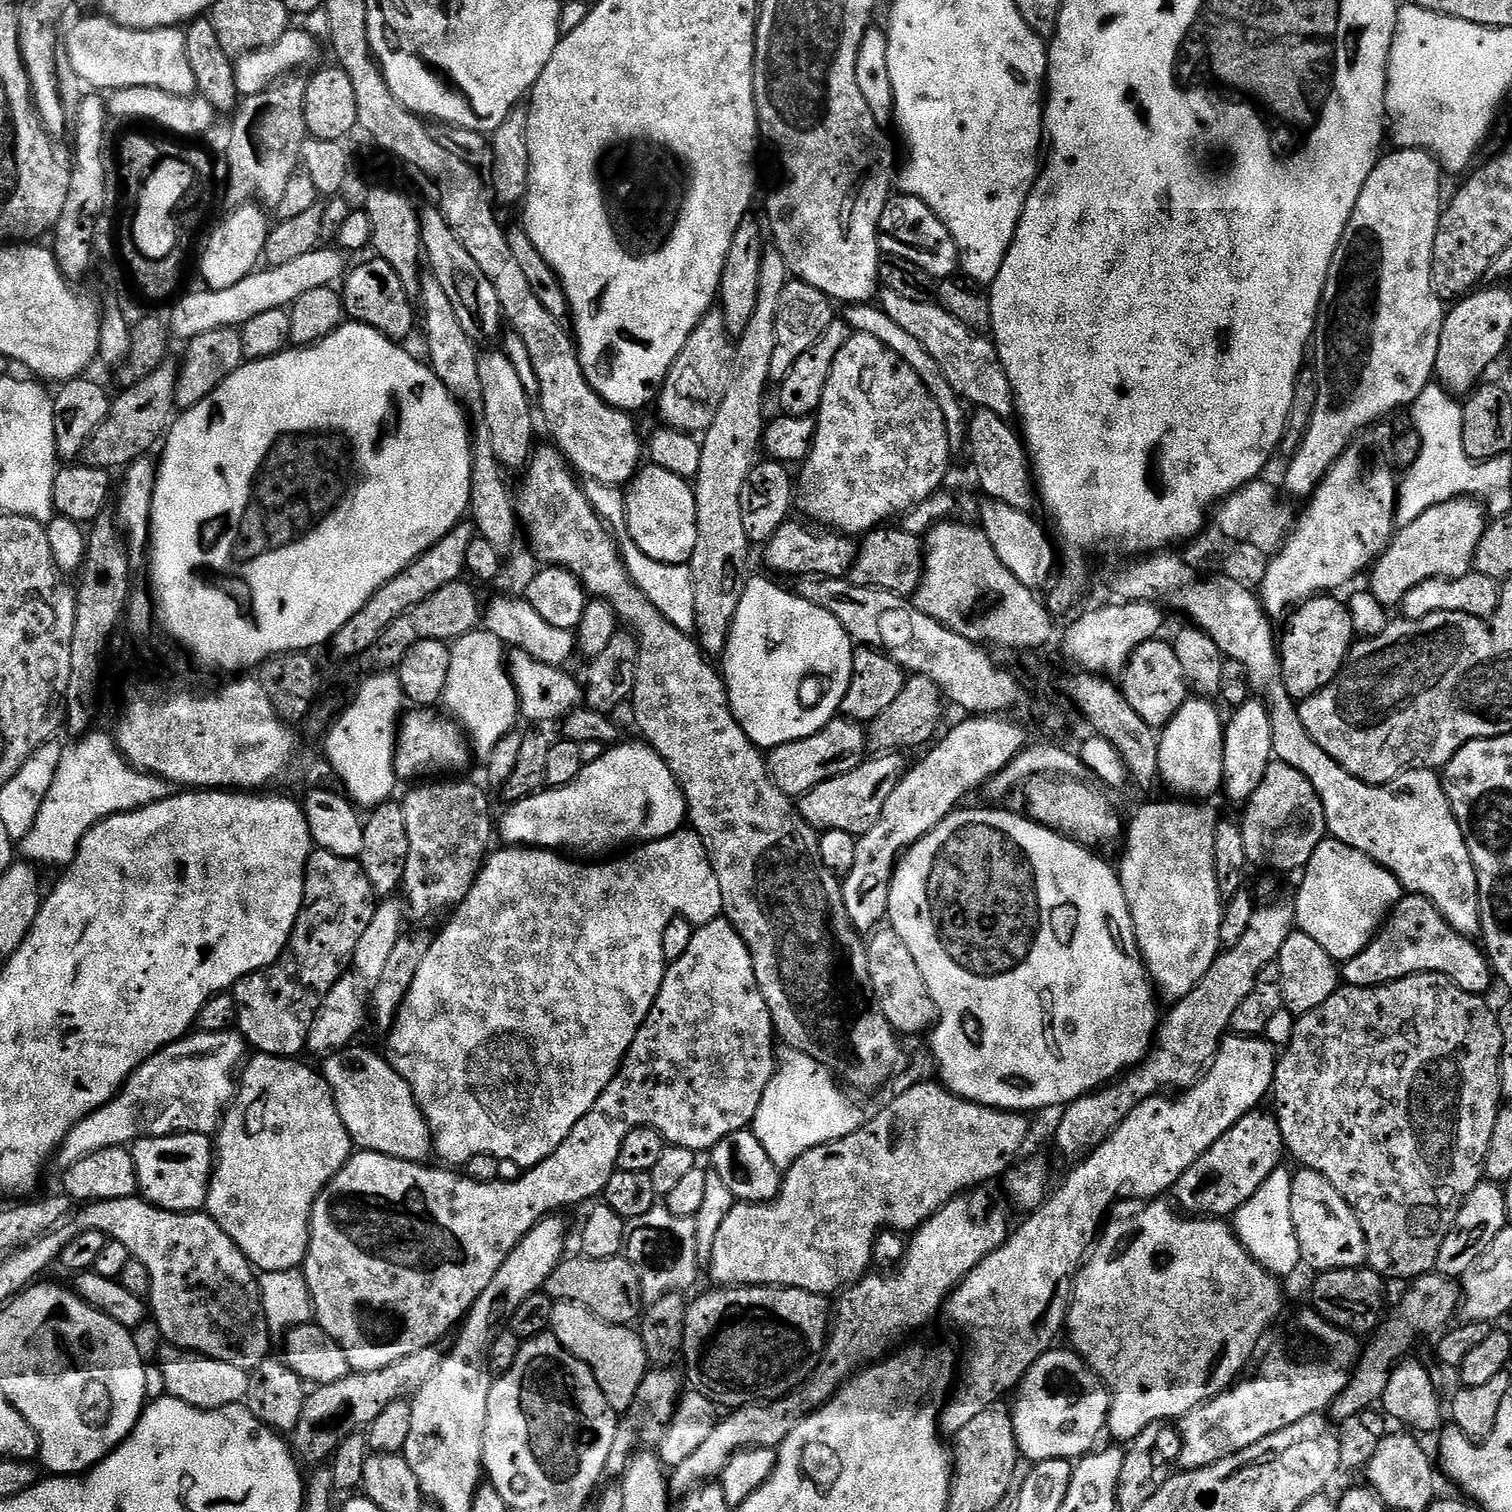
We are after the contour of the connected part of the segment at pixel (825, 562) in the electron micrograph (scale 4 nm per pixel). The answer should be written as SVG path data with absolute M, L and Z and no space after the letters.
M789 518L782 526L778 526L778 530L774 530L768 543L763 545L762 552L768 563L767 571L777 572L772 573L777 577L844 578L852 568L857 547L857 541L843 532L817 526L800 518Z

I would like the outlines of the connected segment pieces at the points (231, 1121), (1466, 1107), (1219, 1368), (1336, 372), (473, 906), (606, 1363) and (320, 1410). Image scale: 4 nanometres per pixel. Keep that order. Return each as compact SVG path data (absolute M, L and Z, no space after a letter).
M256 1054L253 1057L239 1073L232 1103L214 1136L214 1167L212 1181L208 1183L206 1212L230 1234L253 1268L260 1272L294 1270L306 1258L314 1202L344 1169L354 1145L342 1122L342 1114L338 1114L332 1091L317 1069L315 1072L310 1065L296 1064L300 1062L286 1056Z
M1419 972L1417 976L1407 976L1390 984L1380 984L1377 988L1349 988L1341 986L1318 1010L1299 1017L1292 1025L1290 1042L1283 1045L1276 1062L1276 1073L1271 1095L1276 1096L1274 1115L1282 1130L1284 1147L1289 1157L1297 1160L1297 1165L1314 1170L1327 1178L1330 1186L1346 1198L1350 1210L1362 1226L1368 1251L1367 1267L1374 1269L1385 1281L1405 1280L1411 1282L1420 1276L1429 1275L1438 1262L1438 1250L1458 1210L1466 1198L1485 1179L1484 1163L1486 1150L1490 1150L1490 1134L1494 1134L1494 1122L1502 1107L1500 1091L1500 1055L1504 1039L1500 1029L1500 1017L1487 1004L1484 996L1475 996L1462 990L1448 976L1437 972Z
M1164 1202L1145 1203L1144 1209L1137 1216L1132 1216L1129 1220L1120 1220L1117 1224L1109 1223L1103 1229L1098 1243L1091 1249L1090 1255L1084 1261L1084 1267L1076 1277L1072 1290L1072 1303L1068 1305L1066 1336L1072 1339L1071 1347L1076 1355L1081 1356L1088 1363L1089 1368L1103 1380L1108 1395L1112 1397L1106 1432L1109 1437L1112 1435L1116 1439L1113 1441L1116 1442L1131 1442L1142 1434L1142 1430L1146 1430L1146 1426L1175 1421L1190 1410L1199 1408L1201 1404L1215 1400L1217 1396L1227 1392L1241 1379L1240 1371L1247 1366L1248 1359L1255 1354L1264 1331L1279 1318L1280 1311L1284 1308L1281 1281L1271 1272L1266 1271L1247 1252L1231 1223L1220 1218L1185 1218L1171 1203L1170 1205L1160 1203Z
M1402 148L1399 150L1392 150L1392 153L1381 155L1376 161L1374 170L1370 170L1370 178L1366 178L1366 186L1362 186L1362 194L1358 194L1358 202L1354 206L1354 214L1350 214L1350 222L1346 226L1346 230L1342 234L1342 238L1338 242L1338 250L1334 254L1334 258L1330 262L1330 274L1326 278L1326 286L1324 287L1324 293L1322 294L1322 302L1320 303L1320 313L1316 316L1316 330L1314 333L1314 352L1316 348L1316 409L1312 412L1312 421L1308 424L1308 429L1304 432L1304 437L1300 440L1300 445L1296 448L1296 453L1292 456L1292 461L1288 464L1288 469L1284 472L1284 488L1292 496L1304 496L1304 498L1311 497L1315 492L1318 485L1324 480L1324 475L1331 470L1334 466L1334 462L1342 455L1348 445L1365 431L1375 420L1380 420L1383 416L1388 416L1391 412L1396 412L1399 408L1407 409L1418 398L1418 394L1422 394L1422 390L1426 390L1426 386L1433 383L1434 373L1436 370L1436 359L1438 358L1438 338L1442 334L1442 322L1444 321L1444 314L1446 311L1445 301L1441 300L1435 292L1432 291L1432 251L1434 250L1434 238L1436 237L1436 231L1440 225L1440 214L1442 211L1442 200L1440 204L1440 176L1442 177L1442 169L1436 160L1429 152L1421 152L1419 148Z
M681 830L675 832L673 836L645 842L635 850L629 851L632 852L629 856L624 856L621 860L614 861L613 864L600 864L604 862L571 864L570 861L563 860L563 858L568 859L563 855L542 848L504 846L501 849L501 852L493 851L485 859L484 866L480 869L480 874L477 876L476 881L473 882L468 897L447 917L447 920L449 919L448 925L440 933L438 931L435 933L430 950L426 950L426 958L422 958L422 966L418 969L418 974L410 986L410 994L406 994L406 1002L402 1002L402 1010L398 1010L398 1018L394 1022L391 1032L387 1033L388 1052L386 1051L386 1056L391 1063L392 1069L410 1086L410 1090L414 1094L414 1098L418 1102L418 1106L428 1123L435 1155L437 1157L440 1155L445 1160L445 1162L443 1161L445 1165L462 1166L470 1158L474 1158L478 1154L486 1154L501 1161L509 1159L512 1162L516 1162L523 1170L527 1170L536 1164L541 1164L546 1158L550 1158L550 1154L554 1154L554 1150L558 1150L558 1146L562 1146L562 1142L568 1137L570 1130L574 1130L574 1126L578 1126L578 1122L592 1109L594 1102L598 1102L602 1090L606 1090L606 1086L610 1086L610 1082L616 1076L616 1071L620 1068L621 1062L624 1061L624 1056L630 1050L630 1046L642 1026L642 1022L646 1022L646 1018L658 998L658 990L664 981L666 961L662 954L662 933L666 931L666 926L670 926L670 922L675 916L684 917L685 920L691 921L694 926L705 924L721 915L724 903L722 902L722 890L718 890L718 878L714 874L712 863L706 854L706 846L702 842L702 838L698 838L698 834L691 830Z
M553 1303L552 1306L552 1326L551 1335L555 1336L556 1341L562 1345L574 1358L578 1358L594 1374L606 1402L618 1414L627 1412L628 1407L634 1402L638 1394L638 1386L642 1386L644 1375L650 1371L650 1361L639 1331L635 1327L623 1324L607 1324L604 1320L599 1320L594 1314L590 1314L584 1308L579 1308L576 1304Z
M441 1342L422 1346L415 1354L406 1354L406 1358L398 1358L390 1366L382 1366L382 1370L369 1372L349 1371L346 1378L338 1382L321 1384L313 1387L305 1395L302 1406L302 1418L298 1418L298 1426L290 1433L290 1447L299 1463L307 1466L320 1466L335 1453L338 1445L350 1434L371 1429L372 1423L394 1402L408 1402L430 1382L430 1377L438 1371L438 1366L446 1359L449 1345Z

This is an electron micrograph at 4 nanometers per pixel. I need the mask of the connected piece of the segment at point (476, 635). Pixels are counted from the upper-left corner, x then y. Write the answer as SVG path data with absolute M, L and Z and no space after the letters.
M477 630L451 641L450 647L450 674L446 678L442 708L460 726L471 751L487 758L494 746L517 727L516 720L521 719L518 694L508 673L506 645L494 634Z

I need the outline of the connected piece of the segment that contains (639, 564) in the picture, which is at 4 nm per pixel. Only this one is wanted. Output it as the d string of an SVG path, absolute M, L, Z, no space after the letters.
M585 479L582 487L590 506L599 514L600 519L612 529L612 534L620 545L620 553L624 559L624 565L628 576L636 583L638 590L658 606L662 618L670 622L670 626L678 626L678 630L689 634L695 633L696 615L694 614L694 578L688 564L666 565L648 558L638 548L628 532L627 526L627 502L625 493L615 484L603 484L597 480Z

